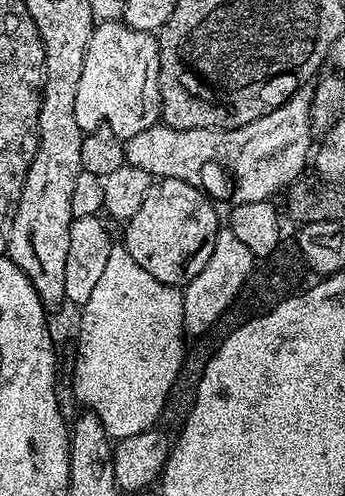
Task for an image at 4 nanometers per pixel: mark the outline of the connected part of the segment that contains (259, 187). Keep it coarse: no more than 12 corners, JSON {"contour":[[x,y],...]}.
{"contour":[[304,94],[237,128],[158,122],[125,161],[229,205],[272,200],[313,152]]}

